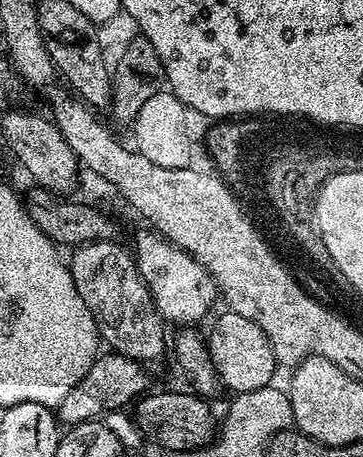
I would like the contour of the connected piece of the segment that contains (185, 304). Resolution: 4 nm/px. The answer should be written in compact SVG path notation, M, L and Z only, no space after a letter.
M146 230L138 236L136 261L148 290L155 302L155 308L167 325L194 326L206 315L211 315L210 307L216 298L216 285L213 277L200 262L193 259L184 249L170 243L154 230Z

